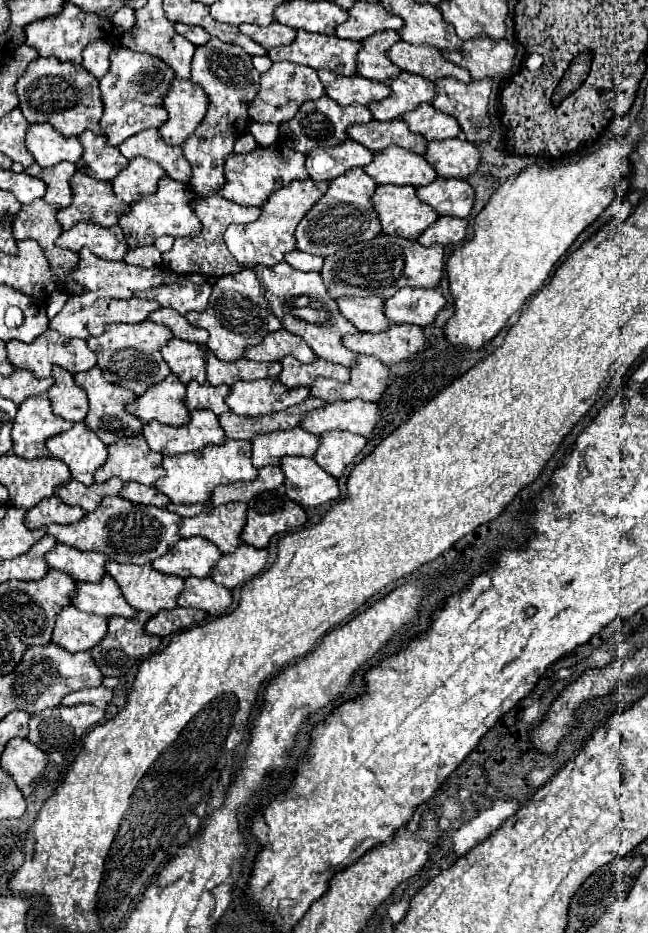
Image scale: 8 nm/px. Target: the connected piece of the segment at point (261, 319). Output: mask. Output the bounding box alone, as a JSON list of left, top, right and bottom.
[186,268,282,362]

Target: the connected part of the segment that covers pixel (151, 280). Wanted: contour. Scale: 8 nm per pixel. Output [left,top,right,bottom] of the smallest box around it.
[72,248,178,300]

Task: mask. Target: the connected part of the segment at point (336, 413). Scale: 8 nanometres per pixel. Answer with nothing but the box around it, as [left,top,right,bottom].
[302,402,380,438]

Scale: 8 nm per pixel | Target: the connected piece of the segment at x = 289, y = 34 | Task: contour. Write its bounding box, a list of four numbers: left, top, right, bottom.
[240,22,296,50]

